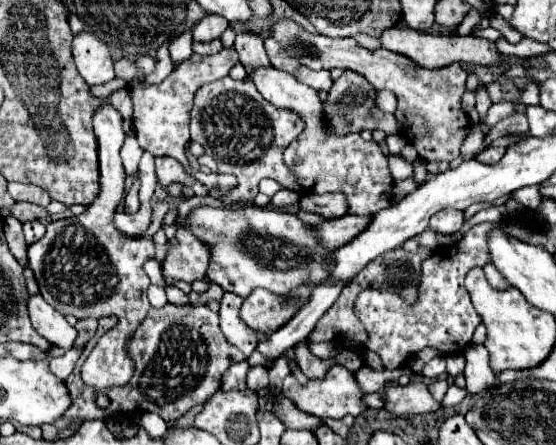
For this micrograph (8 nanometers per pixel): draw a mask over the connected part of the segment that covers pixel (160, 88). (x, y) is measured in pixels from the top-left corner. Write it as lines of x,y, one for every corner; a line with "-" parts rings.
222,49
218,55
210,55
210,57
192,55
190,59
182,61
160,85
136,85
136,87
130,87
130,99
134,103
134,129
136,129
136,137
138,137
140,147
144,151
152,153
154,157
174,157
176,161
180,161
184,171
188,175
192,175
194,179
198,179
208,189
208,195
216,189
224,197
228,191
232,191
236,187
236,179
234,179
234,175
216,175
216,177
202,175
186,159
184,145
190,141
188,123
190,123
192,99
194,99
194,93
204,83
210,83
210,81
226,77
236,61
238,61
238,55
236,55
234,49

